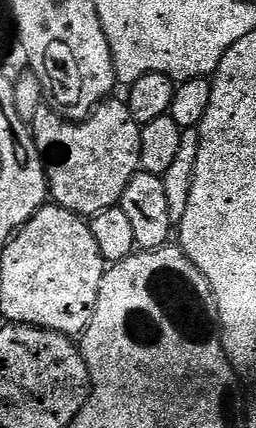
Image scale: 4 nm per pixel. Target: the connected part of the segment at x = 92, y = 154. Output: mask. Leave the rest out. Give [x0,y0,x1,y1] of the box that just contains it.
[29,99,142,218]

